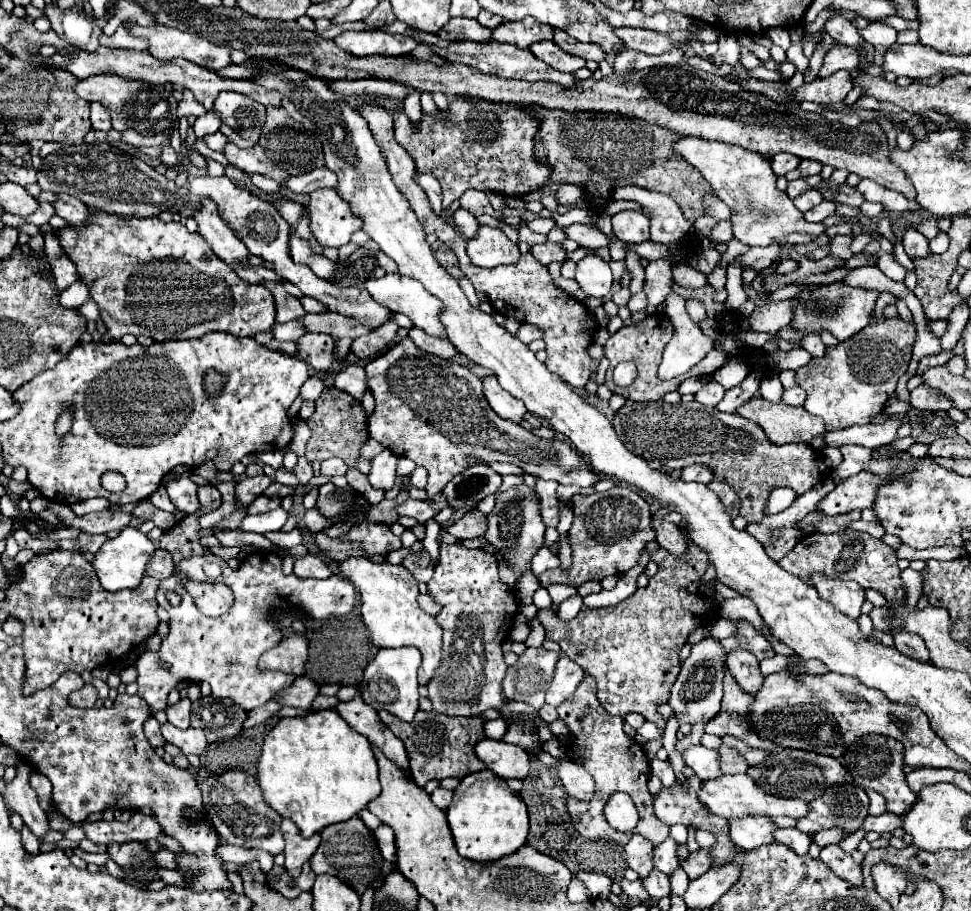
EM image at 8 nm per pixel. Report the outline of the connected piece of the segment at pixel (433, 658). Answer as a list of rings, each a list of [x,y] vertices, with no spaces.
[[[352,557],[340,563],[340,573],[346,575],[360,593],[360,611],[364,625],[370,631],[376,647],[402,647],[414,645],[422,653],[422,665],[418,671],[418,683],[428,685],[442,663],[442,639],[440,625],[432,615],[426,615],[418,605],[418,581],[402,565],[372,563],[364,557]]]

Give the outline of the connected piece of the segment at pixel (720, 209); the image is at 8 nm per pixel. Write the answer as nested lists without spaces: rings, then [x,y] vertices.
[[[708,195],[706,197],[706,215],[712,215],[714,219],[730,219],[732,211],[728,209],[728,205],[724,205],[724,201],[720,201],[720,197]]]

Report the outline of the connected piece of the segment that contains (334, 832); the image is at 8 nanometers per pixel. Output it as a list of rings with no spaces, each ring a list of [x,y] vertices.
[[[352,817],[344,823],[330,825],[320,831],[322,843],[316,849],[316,853],[310,859],[310,869],[320,875],[320,873],[330,873],[338,879],[342,879],[346,885],[350,885],[358,895],[362,895],[368,889],[380,889],[384,885],[382,877],[382,855],[376,845],[372,829],[364,825],[360,817]]]

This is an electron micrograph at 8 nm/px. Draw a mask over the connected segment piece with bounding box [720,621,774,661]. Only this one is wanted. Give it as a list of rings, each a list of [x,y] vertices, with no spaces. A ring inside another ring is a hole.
[[[740,621],[738,625],[738,633],[734,637],[726,637],[720,641],[720,645],[724,647],[726,653],[734,651],[734,649],[742,648],[751,651],[759,661],[765,658],[770,658],[774,655],[772,645],[756,631],[752,631],[754,627],[748,621]],[[750,629],[750,631],[748,631]]]

